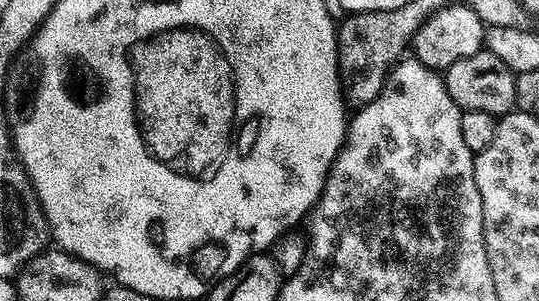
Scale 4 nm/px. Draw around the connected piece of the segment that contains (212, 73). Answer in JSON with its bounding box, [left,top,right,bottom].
[132,26,236,176]

